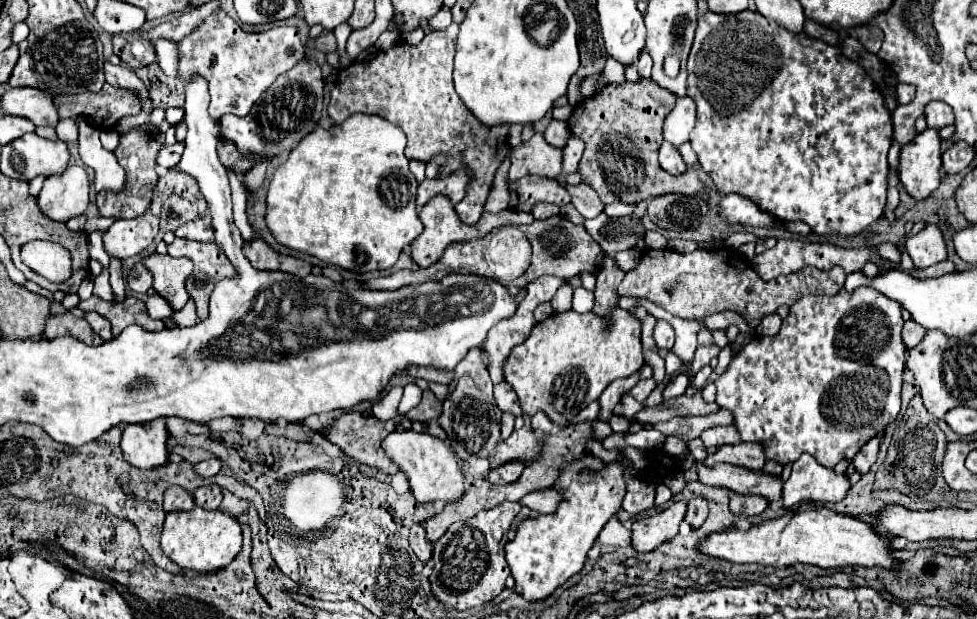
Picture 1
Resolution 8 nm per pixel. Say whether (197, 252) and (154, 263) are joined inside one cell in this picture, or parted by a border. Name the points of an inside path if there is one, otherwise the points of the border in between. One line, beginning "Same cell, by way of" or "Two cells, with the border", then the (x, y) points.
Two cells, with the border (167, 254), (172, 255), (176, 258), (188, 257), (194, 263), (193, 274), (190, 280), (188, 280), (187, 284), (190, 298)

